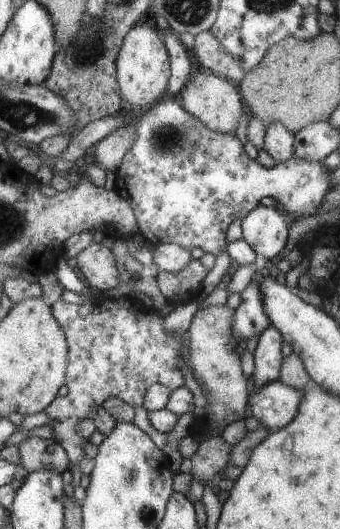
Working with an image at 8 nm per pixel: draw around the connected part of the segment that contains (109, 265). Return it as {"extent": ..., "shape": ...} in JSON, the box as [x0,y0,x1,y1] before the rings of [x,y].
{"extent":[75,242,122,293],"shape":[[[91,242],[75,259],[84,281],[98,292],[106,293],[120,283],[122,271],[116,267],[116,257],[103,244]]]}

